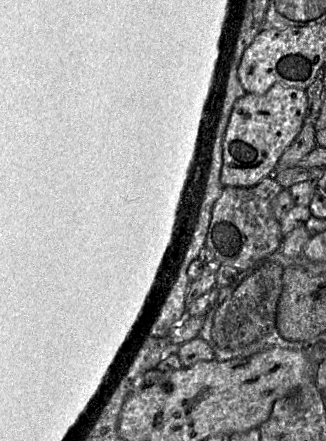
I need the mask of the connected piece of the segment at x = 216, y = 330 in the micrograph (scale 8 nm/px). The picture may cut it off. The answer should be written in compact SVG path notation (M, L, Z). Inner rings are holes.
M263 260L252 270L238 274L236 281L229 287L219 290L212 326L212 340L216 346L236 349L247 346L276 328L277 304L282 290L284 267L269 260Z

